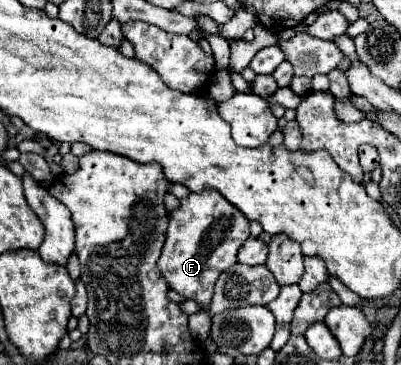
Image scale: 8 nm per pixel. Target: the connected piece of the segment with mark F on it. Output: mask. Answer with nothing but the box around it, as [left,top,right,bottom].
[157,189,249,311]

